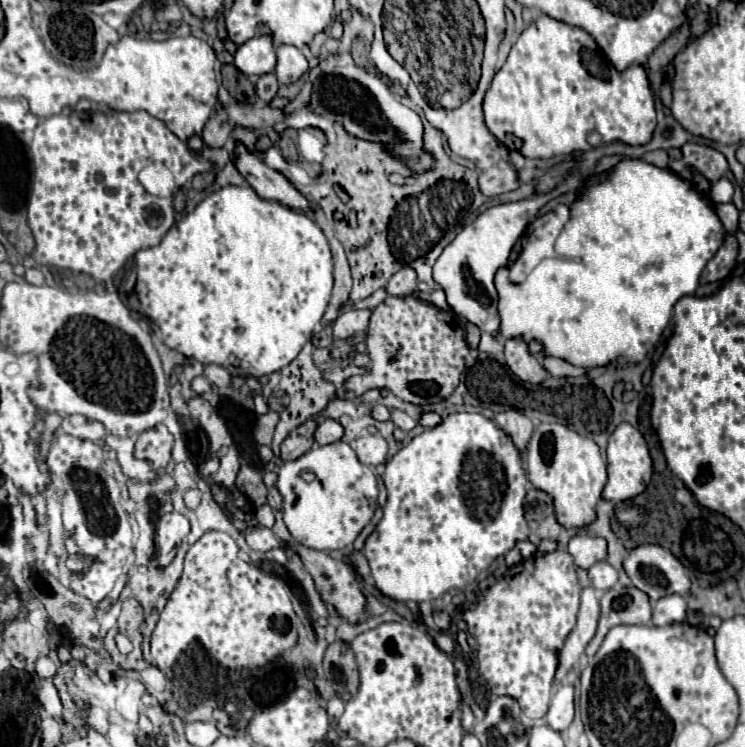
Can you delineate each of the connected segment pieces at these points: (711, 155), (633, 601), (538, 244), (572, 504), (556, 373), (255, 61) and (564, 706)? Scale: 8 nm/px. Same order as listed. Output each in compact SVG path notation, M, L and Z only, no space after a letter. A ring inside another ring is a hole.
M685 143L681 151L683 159L671 160L668 164L668 168L674 173L679 174L684 168L691 166L699 169L709 181L717 181L729 171L725 155L713 147L699 143Z
M615 585L613 589L605 591L601 597L601 617L599 627L591 643L587 645L587 655L593 657L597 649L601 647L605 635L615 625L647 625L651 621L651 607L649 597L635 589L635 587L623 587Z
M557 205L553 211L547 211L545 215L539 215L531 221L529 231L523 239L523 249L517 257L517 261L509 267L509 279L513 283L523 283L525 277L545 259L555 255L555 241L559 233L563 231L565 223L569 221L571 211L567 205Z
M541 423L529 439L529 445L525 449L525 461L529 481L535 489L541 489L553 497L557 521L563 527L585 527L595 519L595 505L601 499L601 491L607 483L607 463L601 459L599 447L593 439L581 437L561 423Z
M545 357L543 361L543 367L553 375L553 377L579 377L579 375L585 375L587 371L583 367L575 367L563 359L557 359L557 357Z
M271 35L249 39L235 51L235 67L245 75L265 75L275 69L275 47Z
M559 685L555 689L555 693L553 693L549 711L545 715L547 723L555 731L563 731L573 721L573 713L575 713L575 705L573 703L575 703L575 689L573 689L573 685Z

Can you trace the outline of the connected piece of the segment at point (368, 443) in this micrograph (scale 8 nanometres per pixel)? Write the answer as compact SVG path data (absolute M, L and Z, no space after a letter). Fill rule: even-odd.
M365 435L357 439L355 451L361 463L369 467L377 467L387 459L387 441L381 435Z

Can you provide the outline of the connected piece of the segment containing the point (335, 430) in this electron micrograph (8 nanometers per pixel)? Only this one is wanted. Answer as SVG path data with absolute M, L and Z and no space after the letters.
M323 419L319 425L317 425L317 431L315 431L315 441L319 445L329 445L329 443L335 443L343 437L345 429L339 421L335 419Z

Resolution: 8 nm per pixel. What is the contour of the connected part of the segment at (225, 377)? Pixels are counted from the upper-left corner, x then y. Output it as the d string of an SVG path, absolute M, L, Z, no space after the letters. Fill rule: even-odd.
M207 365L205 367L205 377L209 377L209 381L213 385L217 385L219 389L229 389L231 387L231 375L227 373L225 367L219 367L219 365Z

